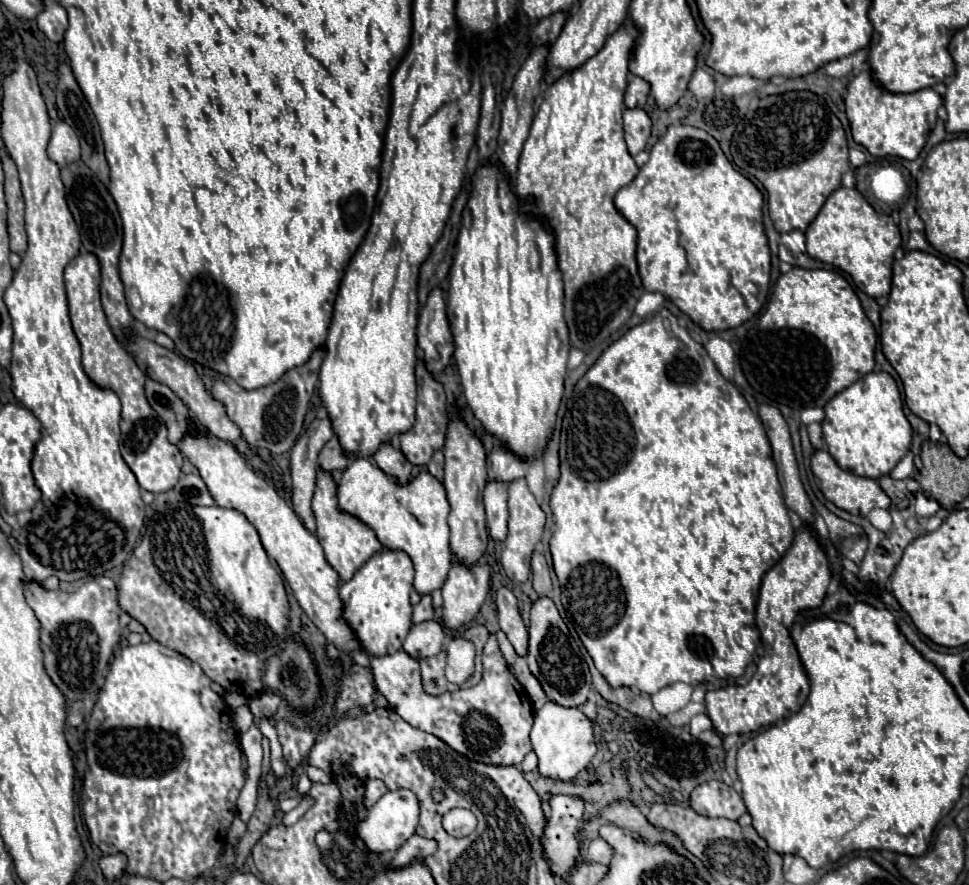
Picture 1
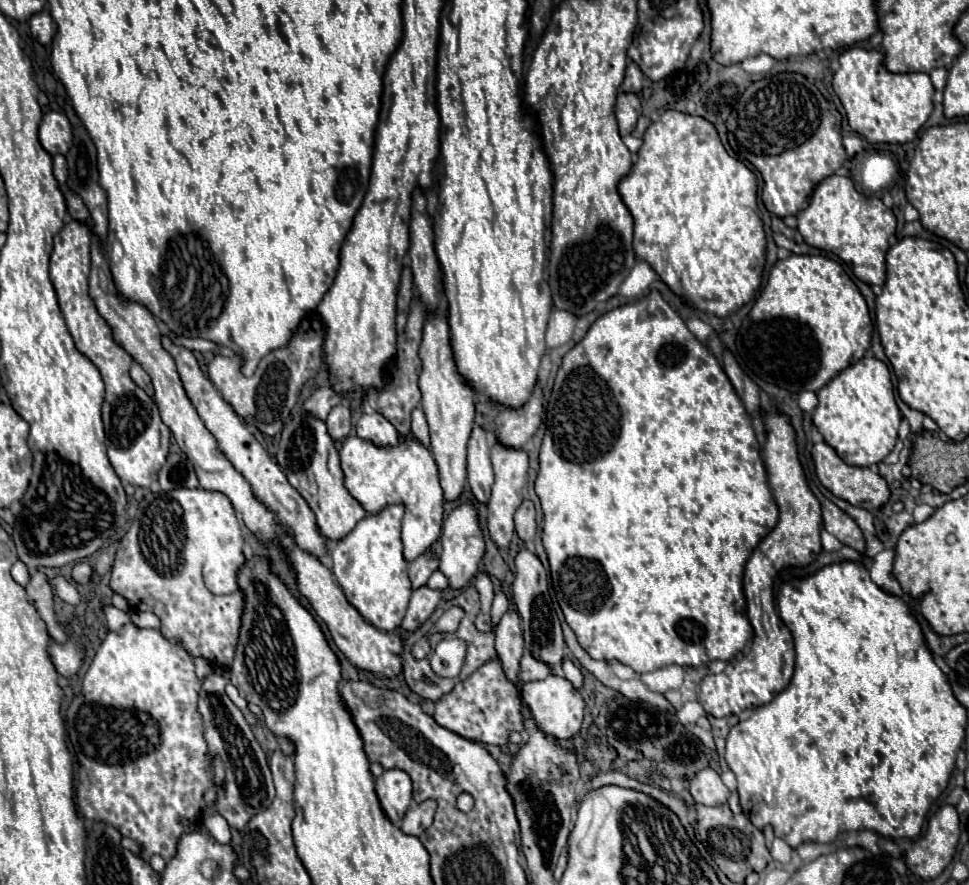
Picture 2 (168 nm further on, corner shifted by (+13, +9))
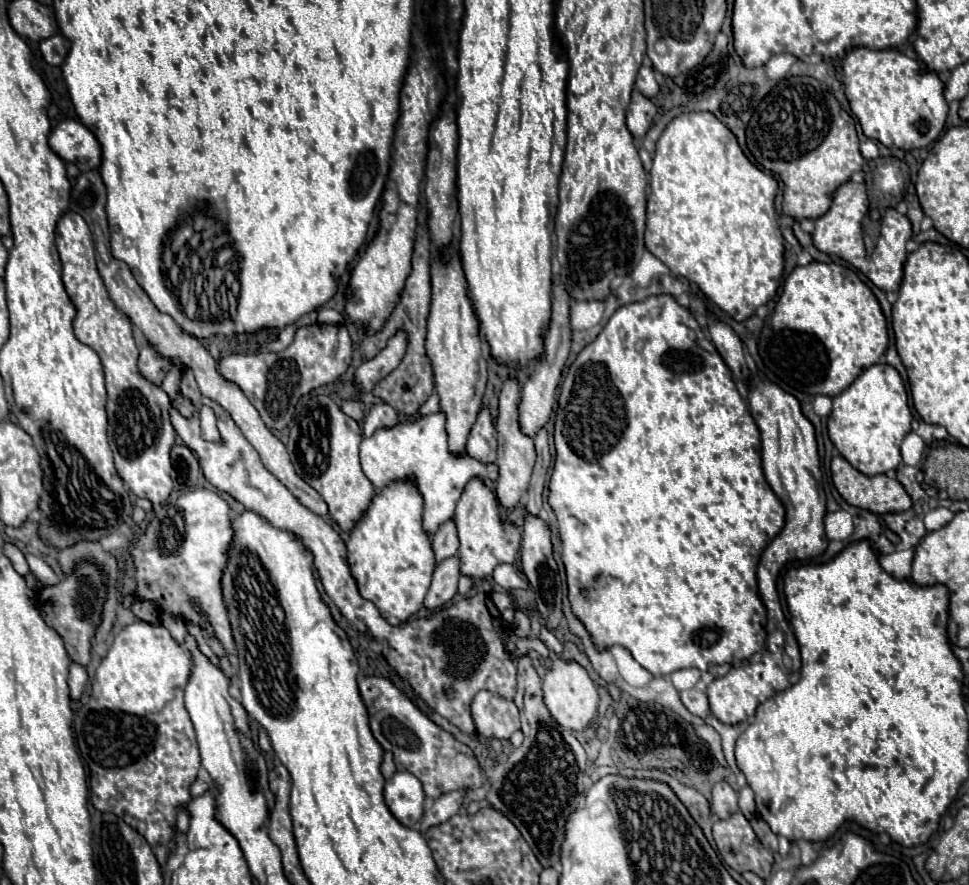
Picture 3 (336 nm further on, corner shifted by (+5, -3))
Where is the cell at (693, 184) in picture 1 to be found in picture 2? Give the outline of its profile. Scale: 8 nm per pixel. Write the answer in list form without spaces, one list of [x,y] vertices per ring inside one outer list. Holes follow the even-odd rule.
[[[665,111],[659,121],[647,127],[637,163],[619,181],[617,191],[635,221],[635,257],[651,265],[661,281],[683,297],[689,307],[727,317],[749,303],[761,285],[767,245],[763,223],[757,215],[757,179],[741,161],[727,155],[707,119]]]

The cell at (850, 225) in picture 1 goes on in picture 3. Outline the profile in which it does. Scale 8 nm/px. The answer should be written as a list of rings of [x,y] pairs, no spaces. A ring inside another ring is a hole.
[[[843,183],[825,215],[815,219],[813,243],[819,251],[837,255],[857,267],[883,291],[897,291],[897,279],[903,279],[903,263],[907,259],[907,241],[911,239],[911,221],[895,209],[889,209],[877,223],[869,221],[869,199],[865,183]]]

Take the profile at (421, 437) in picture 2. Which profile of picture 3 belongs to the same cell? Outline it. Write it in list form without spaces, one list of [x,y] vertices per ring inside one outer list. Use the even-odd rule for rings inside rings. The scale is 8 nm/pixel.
[[[433,391],[429,399],[419,407],[419,415],[429,415],[429,413],[435,413],[437,409],[439,409],[439,395]]]

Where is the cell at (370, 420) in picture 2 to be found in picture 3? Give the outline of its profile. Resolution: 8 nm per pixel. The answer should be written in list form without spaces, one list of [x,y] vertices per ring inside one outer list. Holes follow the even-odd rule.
[[[377,403],[371,407],[369,415],[363,421],[363,433],[365,433],[365,437],[371,437],[375,433],[375,429],[393,427],[397,421],[399,421],[399,415],[391,405]]]

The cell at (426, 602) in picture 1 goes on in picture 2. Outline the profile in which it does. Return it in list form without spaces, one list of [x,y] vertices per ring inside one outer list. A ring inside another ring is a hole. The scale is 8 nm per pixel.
[[[427,551],[425,555],[421,555],[413,563],[409,563],[409,579],[411,579],[413,589],[423,587],[433,571],[437,571],[437,559],[433,557],[431,551]]]

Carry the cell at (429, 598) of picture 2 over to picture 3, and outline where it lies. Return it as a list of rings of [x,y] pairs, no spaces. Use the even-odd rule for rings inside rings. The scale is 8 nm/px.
[[[457,555],[439,563],[435,573],[433,573],[429,593],[425,597],[425,607],[435,609],[435,607],[441,607],[447,601],[451,601],[453,595],[457,593],[459,575],[461,575],[461,571],[459,571],[459,557]]]

